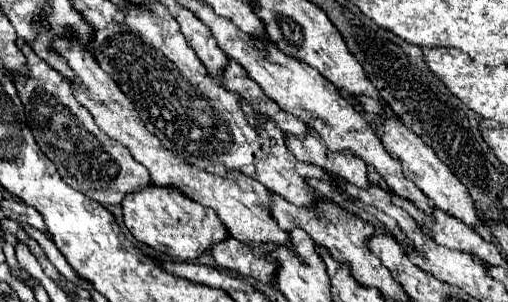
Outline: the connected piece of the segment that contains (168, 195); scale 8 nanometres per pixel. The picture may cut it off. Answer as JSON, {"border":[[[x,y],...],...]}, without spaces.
{"border":[[[149,185],[143,191],[127,195],[121,207],[123,207],[123,221],[131,231],[131,235],[137,241],[169,257],[191,261],[203,255],[205,251],[209,251],[215,243],[221,243],[223,239],[227,239],[227,229],[223,227],[215,211],[187,199],[175,189]]]}

